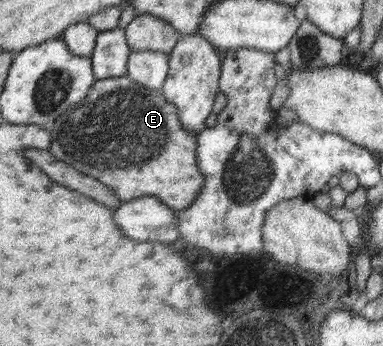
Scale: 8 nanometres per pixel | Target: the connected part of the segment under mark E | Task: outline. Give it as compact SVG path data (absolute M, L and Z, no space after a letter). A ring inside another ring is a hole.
M128 75L96 79L90 92L78 102L78 124L76 124L76 106L70 106L54 121L50 134L52 140L50 152L58 160L104 182L108 188L114 190L114 194L117 194L122 202L151 196L158 198L168 208L180 211L190 206L202 190L203 176L198 168L196 156L197 136L181 123L178 110L165 100L164 95L134 82ZM98 146L100 154L86 154L88 150L94 150Z

